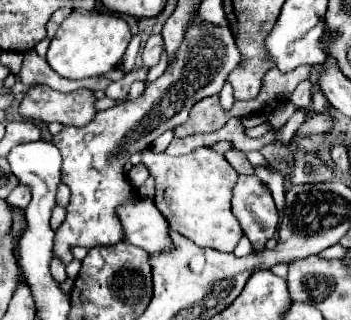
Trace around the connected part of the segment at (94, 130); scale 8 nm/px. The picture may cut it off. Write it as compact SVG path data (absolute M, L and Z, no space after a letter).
M195 19L195 23L187 29L185 39L179 47L177 61L171 63L171 67L167 67L167 71L157 81L147 85L145 93L139 99L115 105L111 109L105 109L105 111L99 111L97 117L89 125L85 125L85 127L63 127L63 131L53 137L51 143L63 153L63 177L61 179L71 189L71 201L67 207L67 217L55 233L55 247L53 247L53 253L59 255L65 265L71 263L71 259L73 259L71 251L77 245L91 249L97 245L115 245L115 243L125 241L123 225L117 217L117 207L137 197L137 193L133 191L133 185L131 185L131 181L123 169L125 163L129 161L129 155L133 151L149 147L167 129L175 129L177 125L185 123L191 107L205 97L217 95L221 91L221 87L225 85L227 75L237 65L239 65L239 49L235 47L235 39L233 39L229 27L215 27L215 25L201 23L199 19Z

